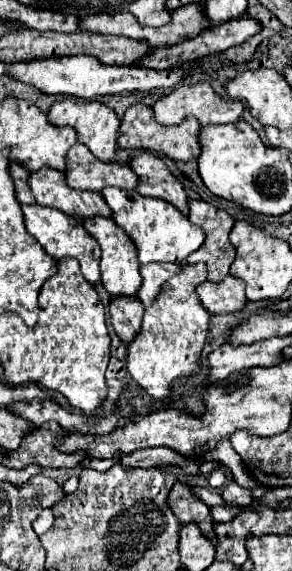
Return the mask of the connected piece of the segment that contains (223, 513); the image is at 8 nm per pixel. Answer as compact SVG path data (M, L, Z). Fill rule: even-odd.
M221 505L221 507L211 507L211 515L213 521L229 521L231 517L235 517L239 513L239 507L233 505Z

